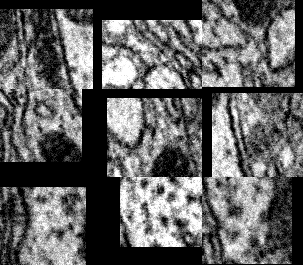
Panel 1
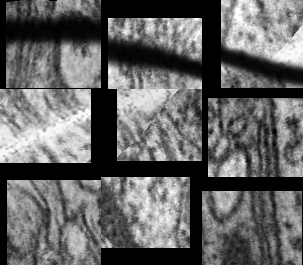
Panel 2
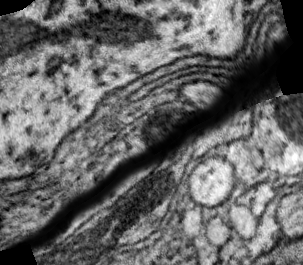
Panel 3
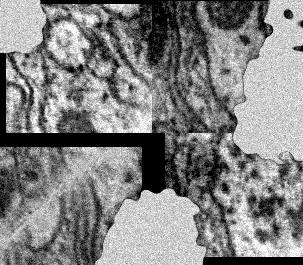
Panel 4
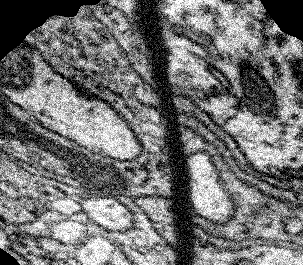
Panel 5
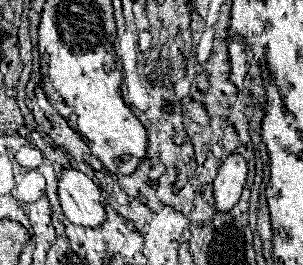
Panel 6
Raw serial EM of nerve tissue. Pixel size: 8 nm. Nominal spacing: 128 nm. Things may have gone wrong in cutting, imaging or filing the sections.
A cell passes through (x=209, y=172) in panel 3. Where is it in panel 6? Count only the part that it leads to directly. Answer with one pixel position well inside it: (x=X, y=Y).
(x=82, y=200)

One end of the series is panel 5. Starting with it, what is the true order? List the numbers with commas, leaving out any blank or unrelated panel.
5, 3, 1, 4, 2, 6

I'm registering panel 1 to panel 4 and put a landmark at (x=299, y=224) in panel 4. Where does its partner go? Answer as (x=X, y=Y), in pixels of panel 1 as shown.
(x=283, y=178)

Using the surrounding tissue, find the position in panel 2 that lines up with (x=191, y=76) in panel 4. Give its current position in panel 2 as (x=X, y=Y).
(x=42, y=55)

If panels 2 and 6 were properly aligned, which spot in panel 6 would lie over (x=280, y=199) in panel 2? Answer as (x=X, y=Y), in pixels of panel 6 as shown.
(x=271, y=199)

